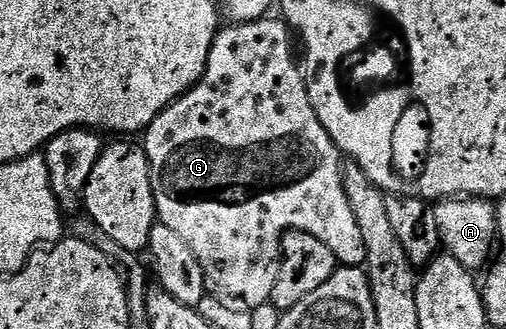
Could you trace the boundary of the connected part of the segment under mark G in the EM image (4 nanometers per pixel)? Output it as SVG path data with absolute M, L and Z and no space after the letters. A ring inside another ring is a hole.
M264 17L255 22L241 22L238 24L224 25L213 40L213 48L209 52L207 67L203 78L196 86L186 90L172 106L167 106L149 124L141 138L143 151L147 153L149 160L149 172L153 184L153 200L155 201L155 213L158 221L164 226L173 228L185 244L197 256L197 260L203 269L203 275L208 283L215 286L220 295L228 299L240 298L242 305L254 308L259 305L270 303L273 284L277 280L279 263L281 261L281 247L283 238L290 230L297 232L309 232L309 236L317 236L321 244L325 244L333 252L336 263L339 266L362 267L367 261L367 249L365 240L361 240L361 228L357 228L357 216L353 216L353 208L349 208L349 196L345 196L343 179L341 177L341 155L331 137L325 132L317 112L313 112L308 106L307 95L303 91L303 83L291 67L290 55L287 54L287 37L283 26L268 22Z

